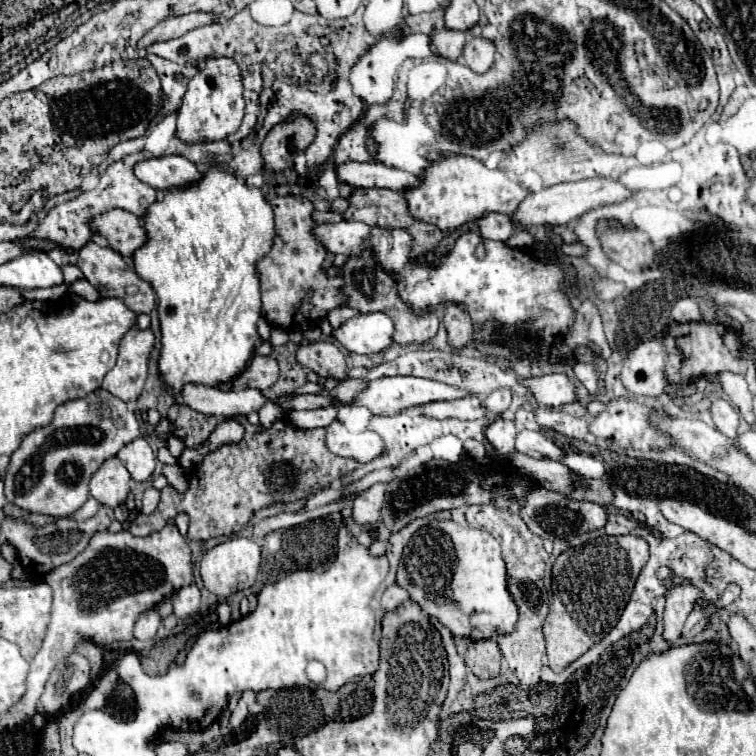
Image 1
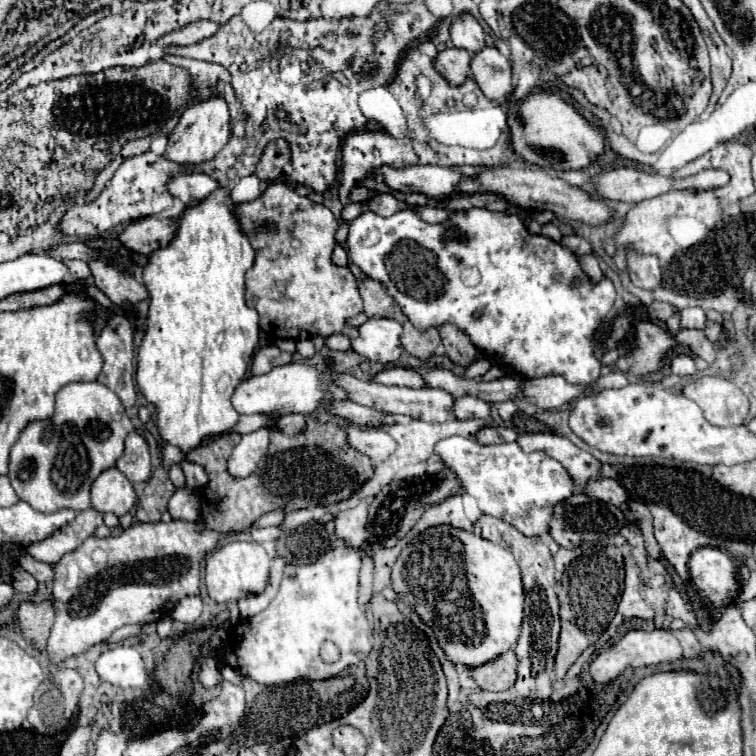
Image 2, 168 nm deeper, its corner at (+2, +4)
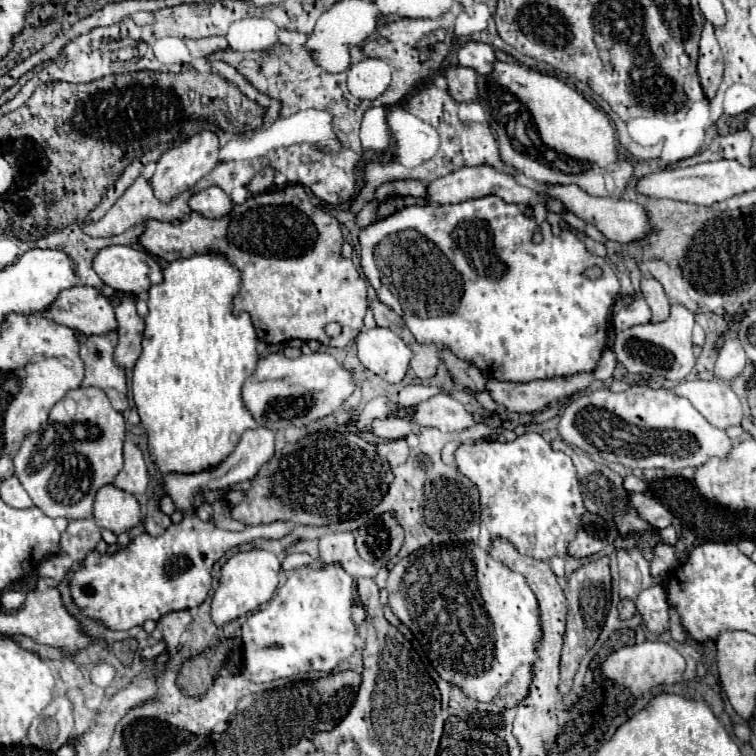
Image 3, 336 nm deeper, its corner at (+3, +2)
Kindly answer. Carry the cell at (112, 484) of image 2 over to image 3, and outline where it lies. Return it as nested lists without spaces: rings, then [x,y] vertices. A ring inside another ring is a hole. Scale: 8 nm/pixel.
[[[109,484],[103,486],[95,496],[93,518],[99,528],[111,530],[113,534],[121,534],[141,524],[141,508],[133,494]]]

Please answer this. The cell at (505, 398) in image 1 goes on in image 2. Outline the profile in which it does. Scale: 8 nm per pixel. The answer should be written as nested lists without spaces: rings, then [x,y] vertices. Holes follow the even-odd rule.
[[[472,396],[456,398],[454,414],[456,414],[458,420],[468,420],[468,418],[488,418],[488,416],[490,416],[490,404],[484,402],[484,400],[480,400],[480,398],[472,398]]]

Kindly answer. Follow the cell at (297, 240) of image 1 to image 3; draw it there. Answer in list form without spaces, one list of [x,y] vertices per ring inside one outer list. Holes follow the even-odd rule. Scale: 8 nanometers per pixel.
[[[295,184],[285,186],[281,190],[251,196],[247,198],[245,204],[233,206],[231,216],[227,214],[215,220],[209,220],[197,212],[191,212],[191,216],[179,224],[149,220],[139,242],[147,252],[167,262],[207,252],[227,256],[227,260],[241,274],[239,294],[235,294],[233,310],[237,314],[247,312],[253,320],[259,340],[267,344],[279,344],[283,340],[287,342],[299,338],[303,342],[317,340],[321,344],[341,348],[347,346],[363,328],[363,316],[369,306],[365,278],[361,276],[361,272],[357,272],[353,260],[341,256],[343,234],[339,222],[331,214],[323,212],[319,206],[313,204],[313,198],[305,186]],[[329,322],[341,324],[341,334],[337,338],[329,338],[325,334],[325,324]]]

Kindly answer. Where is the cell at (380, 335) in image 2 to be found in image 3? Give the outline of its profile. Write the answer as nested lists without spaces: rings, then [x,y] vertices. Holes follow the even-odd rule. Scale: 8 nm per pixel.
[[[389,328],[363,330],[357,336],[357,350],[361,364],[381,376],[385,382],[397,384],[409,370],[411,350]]]

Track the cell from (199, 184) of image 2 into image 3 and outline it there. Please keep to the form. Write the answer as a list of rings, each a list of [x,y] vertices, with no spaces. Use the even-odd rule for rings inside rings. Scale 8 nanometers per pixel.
[[[211,186],[203,192],[193,194],[189,200],[189,206],[193,212],[203,214],[205,218],[221,218],[223,214],[227,214],[227,210],[231,210],[233,202],[221,188]]]

